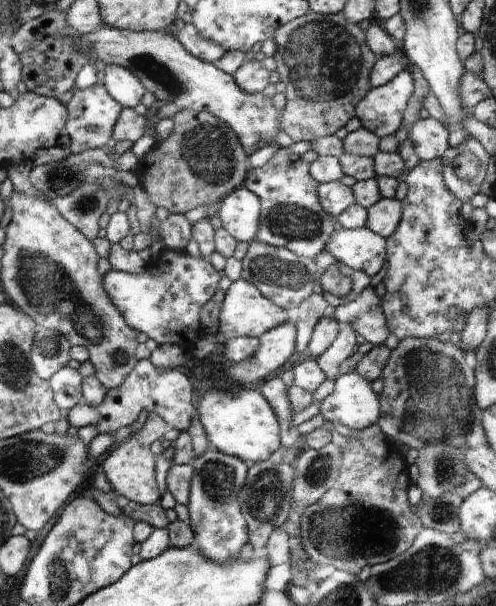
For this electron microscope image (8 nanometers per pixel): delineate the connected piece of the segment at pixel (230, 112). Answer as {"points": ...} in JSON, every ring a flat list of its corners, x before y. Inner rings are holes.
{"points":[[103,22,95,31,81,35,81,43,83,49,89,51,89,57,93,61,103,61,107,65,115,64,116,66,123,66,130,70,134,75,137,75,143,85,147,88,149,93,153,93,157,100,165,101,165,103,173,103,177,109,191,110,195,113,199,111,207,111,215,115,215,117,222,118,227,125,239,136,239,141,246,148,248,154,253,155,257,150,271,145,275,142,275,137,279,133,279,111,273,107,272,99,261,95,261,93,253,93,249,95,246,90,243,90,235,78,231,74,227,74,217,68,214,64,201,61,195,57,185,46,178,40,175,35,165,35,165,33,157,31,133,31,121,30,108,25]]}

